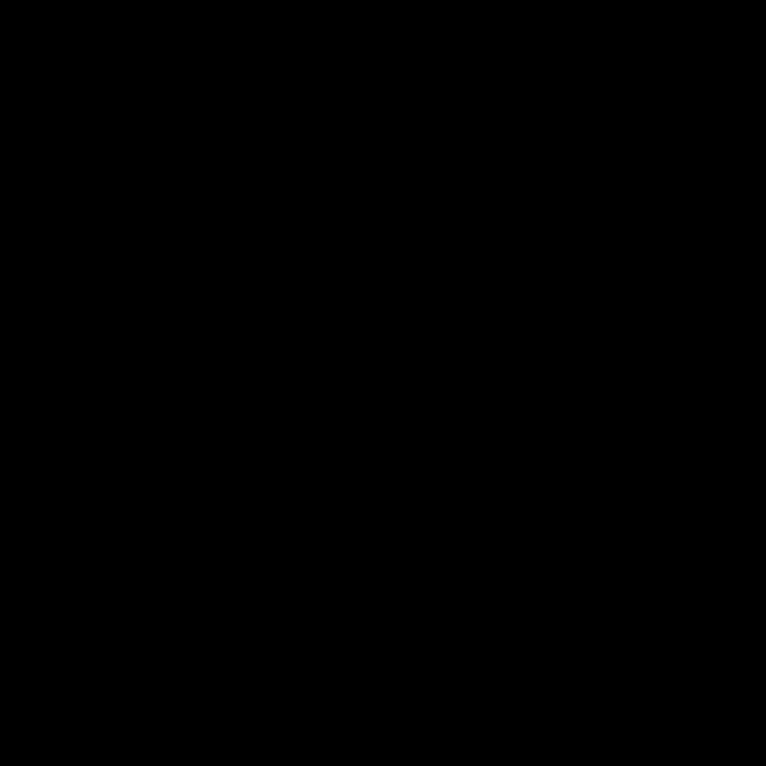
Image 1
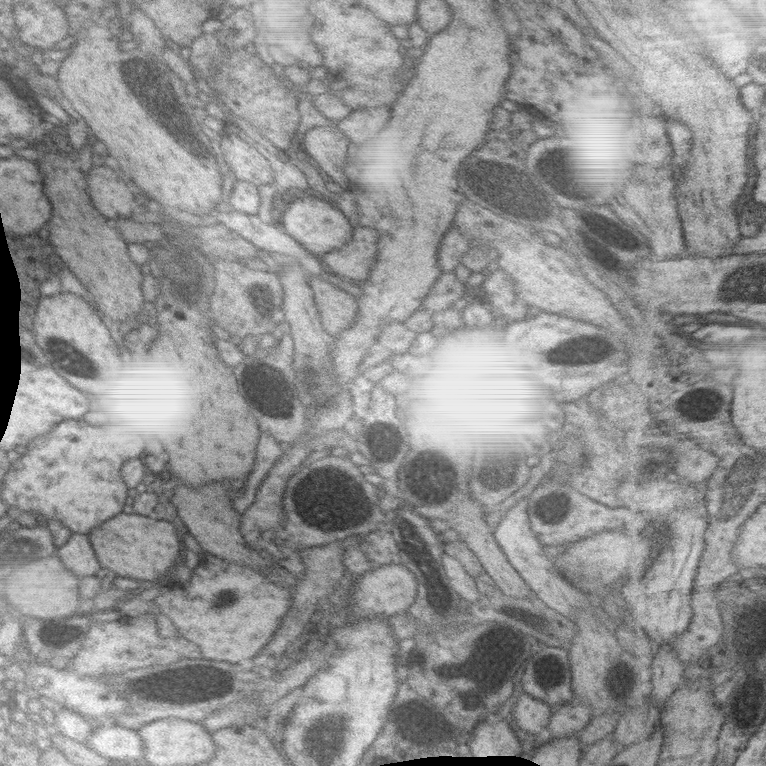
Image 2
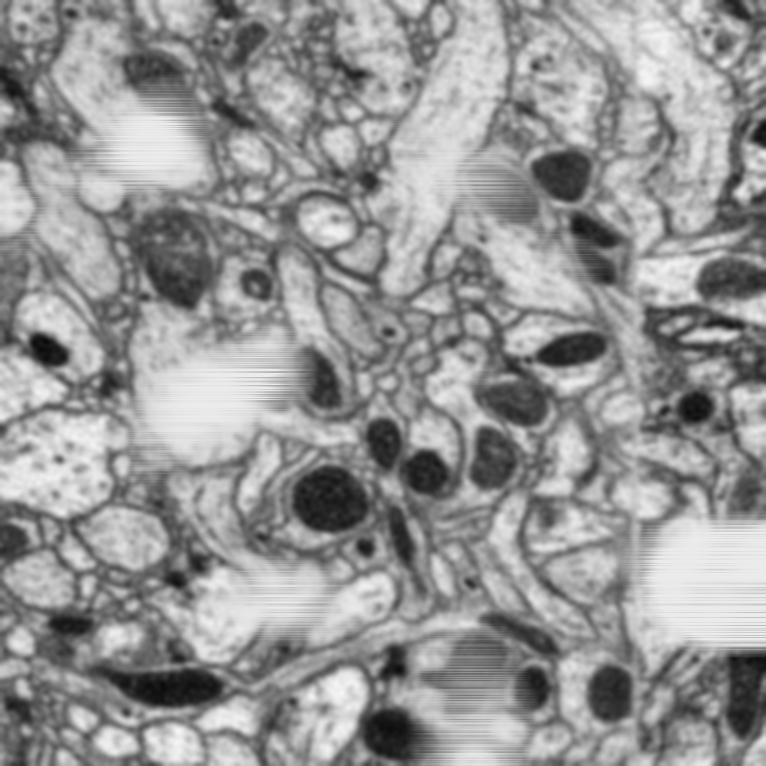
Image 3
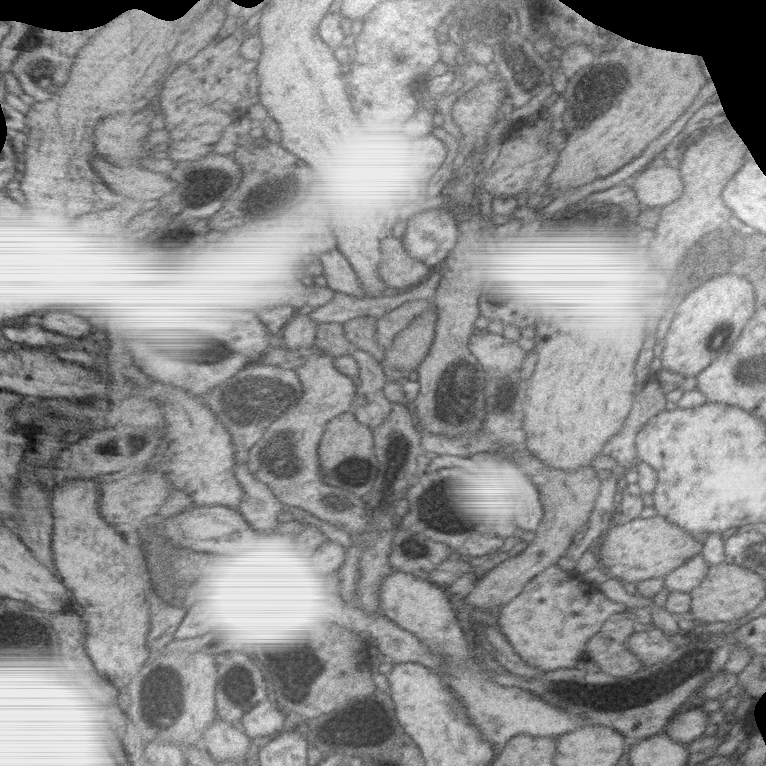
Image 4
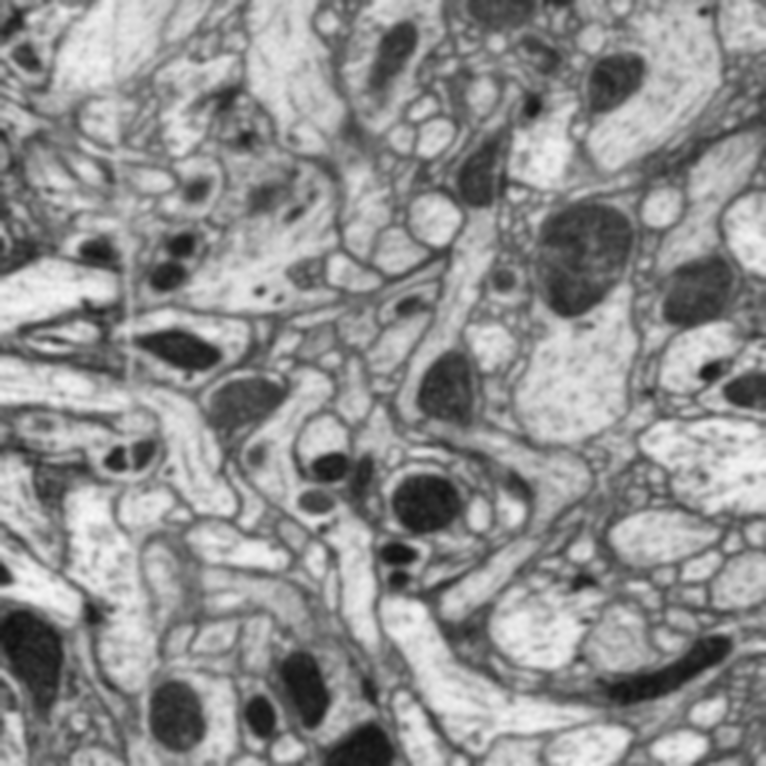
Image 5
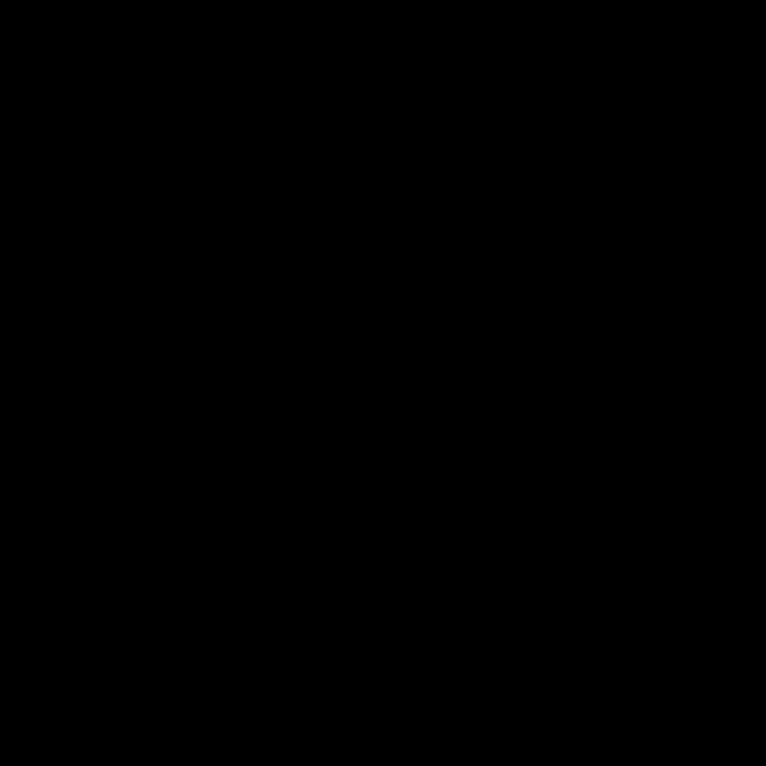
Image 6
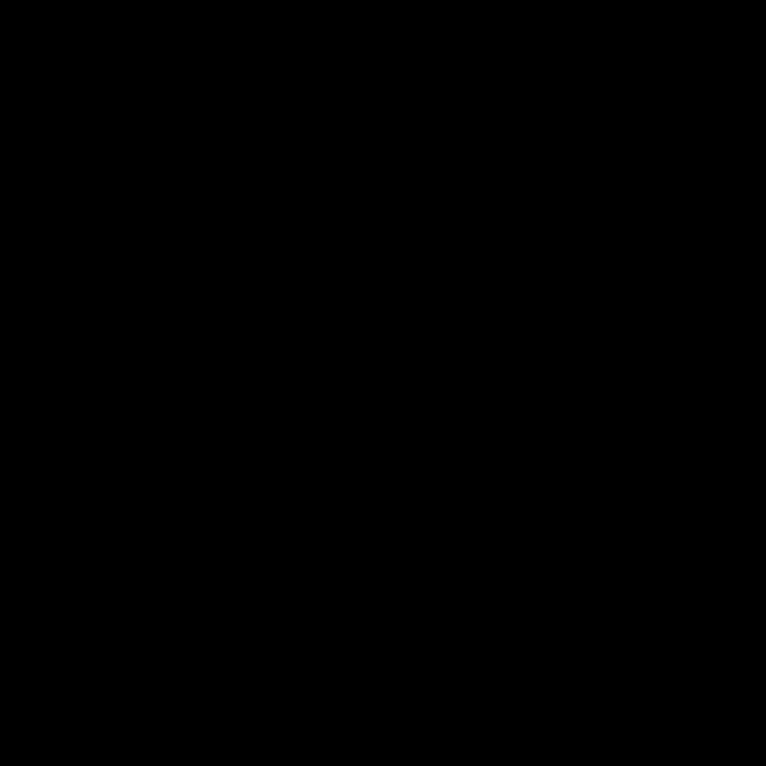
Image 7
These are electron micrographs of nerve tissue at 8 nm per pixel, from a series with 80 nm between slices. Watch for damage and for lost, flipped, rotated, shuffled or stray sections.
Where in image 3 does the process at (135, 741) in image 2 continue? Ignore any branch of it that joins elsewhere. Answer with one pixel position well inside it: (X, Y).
(111, 743)

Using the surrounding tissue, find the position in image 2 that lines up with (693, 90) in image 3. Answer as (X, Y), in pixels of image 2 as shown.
(704, 99)

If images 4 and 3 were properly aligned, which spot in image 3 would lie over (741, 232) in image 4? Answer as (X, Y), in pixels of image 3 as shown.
(18, 249)

